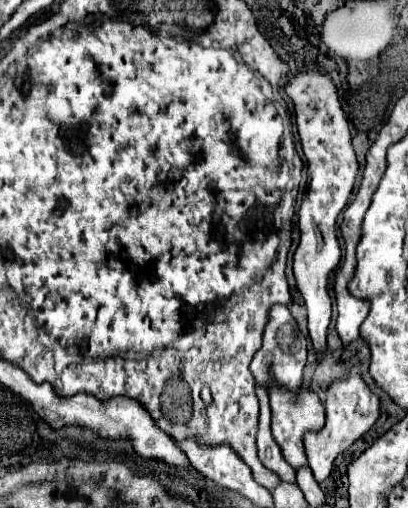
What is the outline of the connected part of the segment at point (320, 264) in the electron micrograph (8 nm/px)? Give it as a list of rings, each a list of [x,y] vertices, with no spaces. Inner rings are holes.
[[[304,67],[304,71],[286,85],[286,95],[296,105],[296,127],[302,139],[302,151],[308,159],[308,191],[302,197],[298,213],[300,243],[294,251],[294,277],[308,309],[308,331],[314,351],[322,355],[328,349],[326,331],[332,317],[328,279],[342,255],[336,237],[336,219],[350,199],[358,161],[350,145],[350,123],[340,107],[336,87],[320,67]]]

